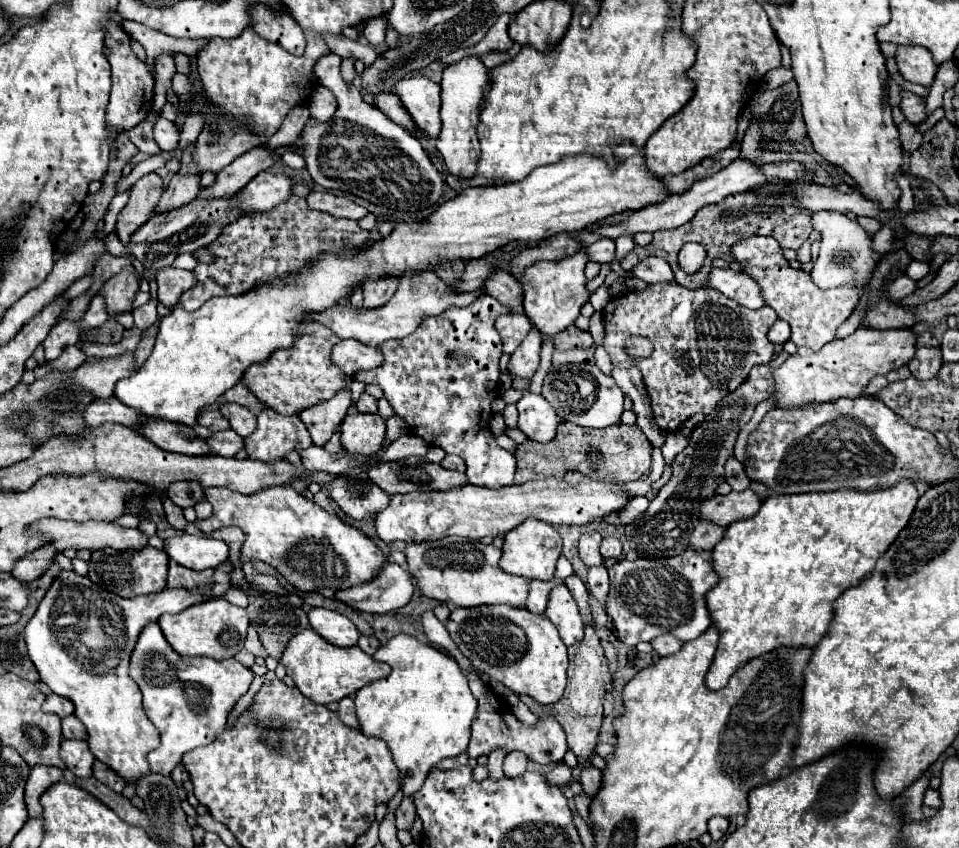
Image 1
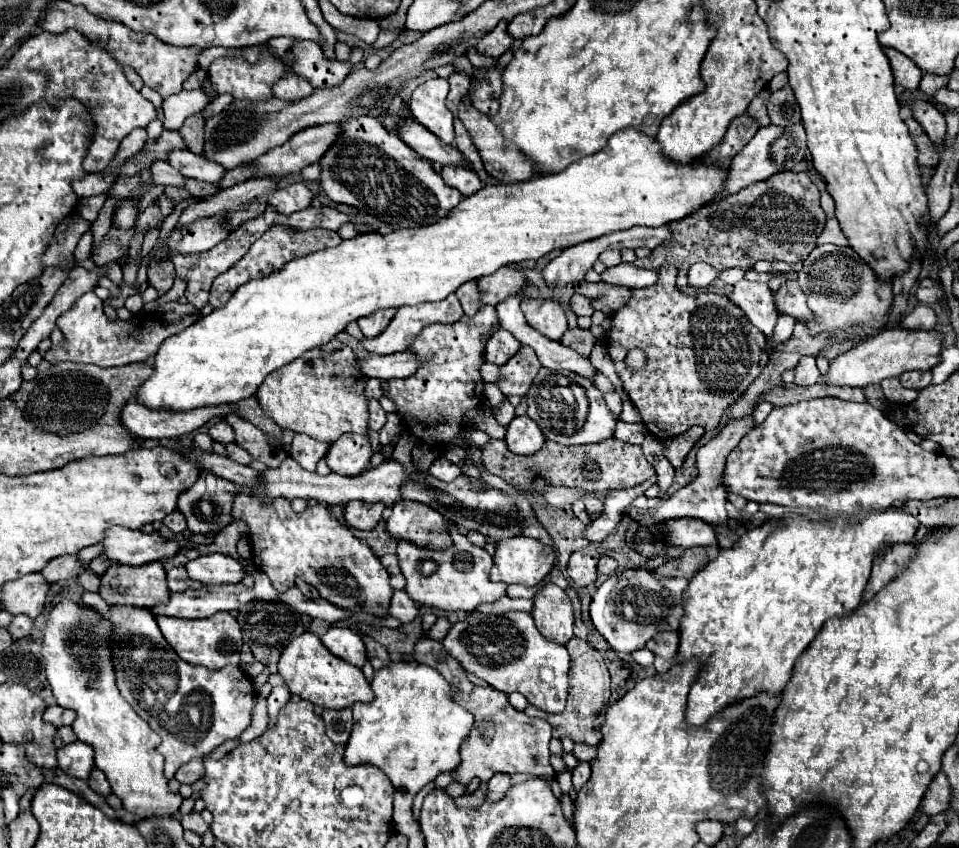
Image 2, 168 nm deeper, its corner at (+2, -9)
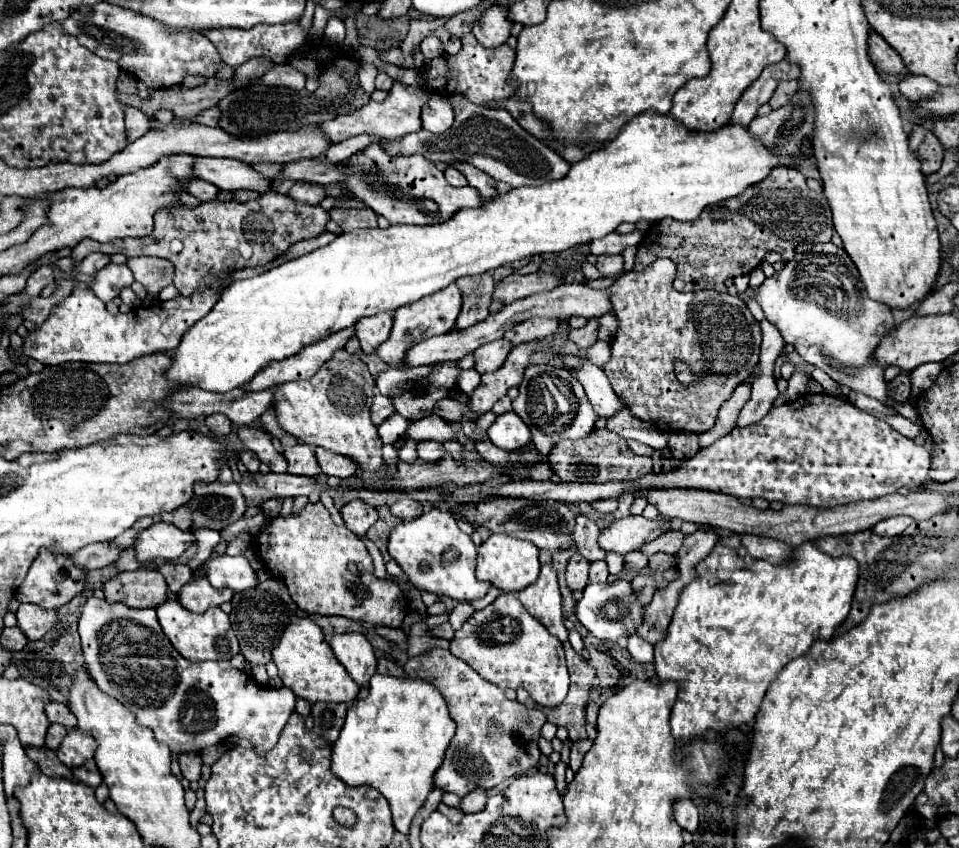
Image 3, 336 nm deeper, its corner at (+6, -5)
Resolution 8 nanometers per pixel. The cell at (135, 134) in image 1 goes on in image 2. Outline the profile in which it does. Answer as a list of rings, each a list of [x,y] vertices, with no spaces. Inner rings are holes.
[[[153,161],[151,163],[151,175],[153,175],[153,181],[157,185],[177,185],[181,187],[183,183],[183,175],[177,173],[177,169],[173,169],[167,161]]]

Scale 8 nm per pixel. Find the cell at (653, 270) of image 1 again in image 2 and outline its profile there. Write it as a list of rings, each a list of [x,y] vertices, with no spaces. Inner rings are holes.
[[[619,263],[617,267],[607,269],[601,279],[613,285],[625,285],[629,289],[651,287],[659,279],[659,269],[639,269],[633,263]]]

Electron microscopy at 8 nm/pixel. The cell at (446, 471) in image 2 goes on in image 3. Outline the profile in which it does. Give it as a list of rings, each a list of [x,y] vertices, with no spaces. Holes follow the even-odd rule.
[[[419,441],[417,455],[423,461],[439,461],[445,455],[445,449],[443,449],[443,443],[439,441]]]

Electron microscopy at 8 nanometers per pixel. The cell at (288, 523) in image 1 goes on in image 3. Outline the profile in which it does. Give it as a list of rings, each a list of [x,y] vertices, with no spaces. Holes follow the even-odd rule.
[[[307,503],[299,515],[273,517],[255,537],[265,567],[281,577],[299,609],[319,615],[341,615],[369,625],[403,629],[407,597],[393,581],[373,575],[373,559],[365,543],[347,527],[337,527],[323,503]]]

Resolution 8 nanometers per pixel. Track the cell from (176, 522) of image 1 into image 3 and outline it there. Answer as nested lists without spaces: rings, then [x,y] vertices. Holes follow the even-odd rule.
[[[183,505],[183,507],[175,509],[175,511],[173,511],[173,513],[169,513],[169,515],[163,515],[163,519],[165,519],[165,521],[169,521],[169,523],[173,523],[173,525],[177,525],[179,529],[191,529],[191,525],[193,525],[191,509],[189,509],[187,505]]]

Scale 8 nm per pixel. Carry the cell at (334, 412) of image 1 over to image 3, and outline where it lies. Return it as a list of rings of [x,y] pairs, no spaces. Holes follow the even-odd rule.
[[[305,443],[285,449],[283,457],[287,461],[287,473],[291,473],[291,475],[305,475],[305,477],[321,475],[321,467],[317,465],[313,447],[309,447]]]

